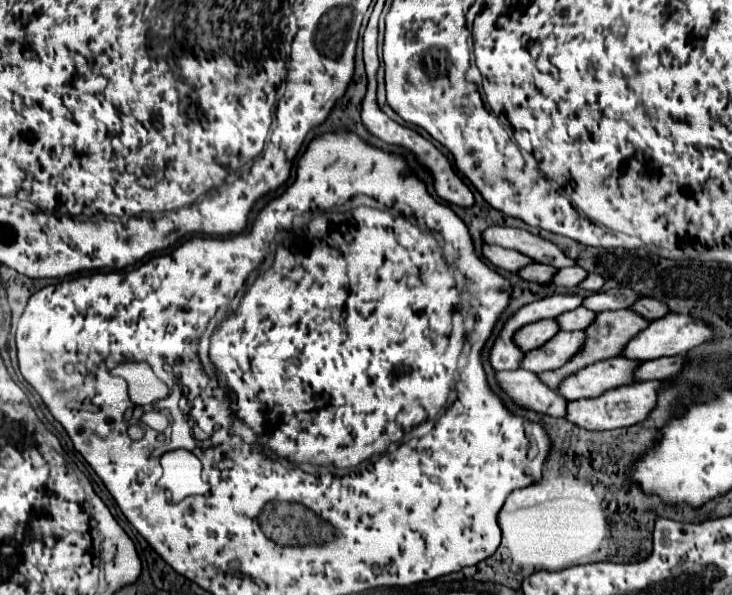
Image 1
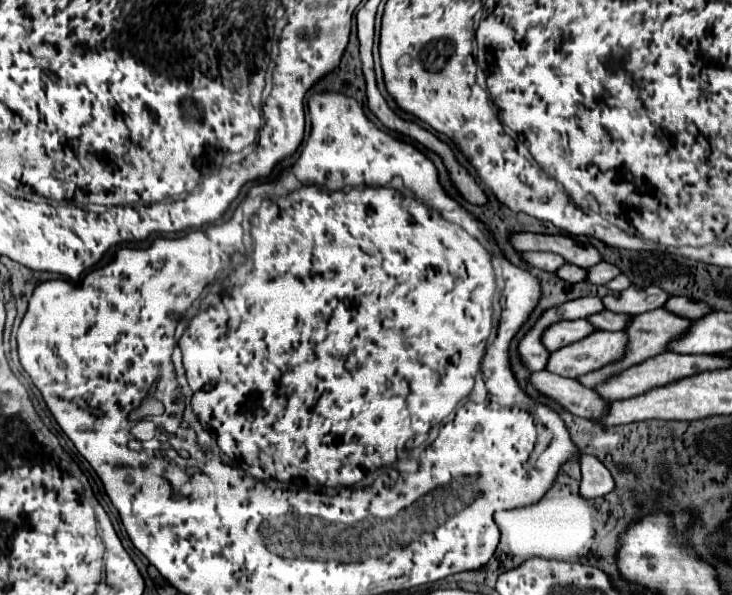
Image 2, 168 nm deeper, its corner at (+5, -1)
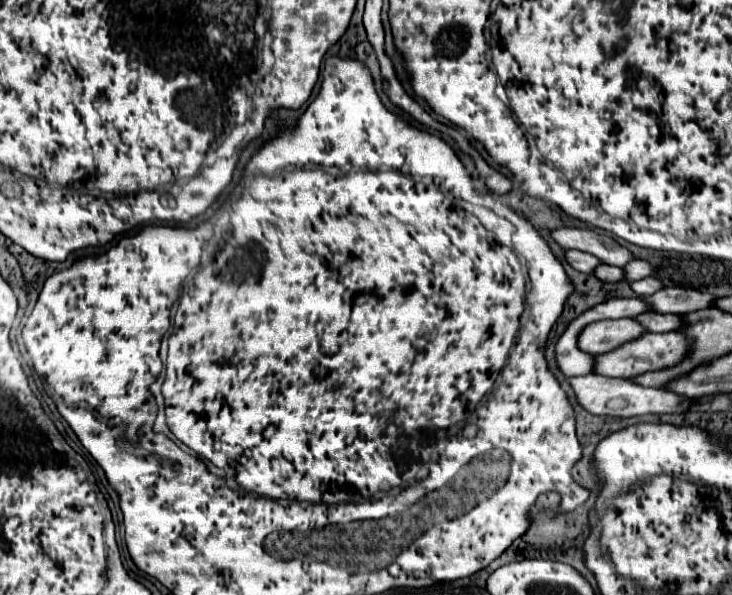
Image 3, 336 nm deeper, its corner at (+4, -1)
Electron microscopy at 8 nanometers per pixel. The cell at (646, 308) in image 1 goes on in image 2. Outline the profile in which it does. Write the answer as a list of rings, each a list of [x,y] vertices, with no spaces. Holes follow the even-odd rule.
[[[673,296],[669,298],[669,302],[665,304],[667,310],[679,314],[679,316],[685,316],[685,318],[691,318],[691,320],[697,320],[697,318],[703,318],[705,314],[713,312],[711,306],[707,306],[705,302],[695,302],[687,296]]]

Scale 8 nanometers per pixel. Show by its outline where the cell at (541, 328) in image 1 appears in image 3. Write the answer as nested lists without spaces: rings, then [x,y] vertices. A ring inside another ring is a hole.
[[[632,318],[624,320],[600,320],[588,324],[578,336],[578,348],[588,354],[602,354],[614,350],[616,346],[630,342],[646,332],[638,322]]]

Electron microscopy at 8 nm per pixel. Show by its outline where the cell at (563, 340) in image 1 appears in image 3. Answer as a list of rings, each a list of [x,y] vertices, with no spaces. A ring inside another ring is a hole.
[[[644,332],[636,340],[626,342],[622,346],[618,346],[616,350],[596,354],[594,372],[602,374],[602,376],[610,376],[610,378],[630,378],[630,376],[644,374],[648,370],[660,370],[660,368],[672,366],[672,364],[680,362],[684,358],[684,354],[686,354],[686,338],[682,334],[678,334],[678,332],[664,332],[664,334]]]

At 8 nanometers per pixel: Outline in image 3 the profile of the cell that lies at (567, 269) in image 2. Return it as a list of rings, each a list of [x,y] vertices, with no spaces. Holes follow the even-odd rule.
[[[602,264],[602,266],[596,266],[594,276],[598,280],[602,280],[602,282],[618,282],[618,280],[622,280],[622,268],[614,268],[614,266]]]

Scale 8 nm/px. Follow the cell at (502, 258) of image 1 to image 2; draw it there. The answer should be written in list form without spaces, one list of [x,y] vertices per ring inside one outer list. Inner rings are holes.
[[[525,252],[523,260],[529,266],[535,266],[535,268],[541,268],[547,272],[555,272],[555,270],[559,270],[559,266],[567,264],[567,260],[563,256],[551,254],[551,252]]]

